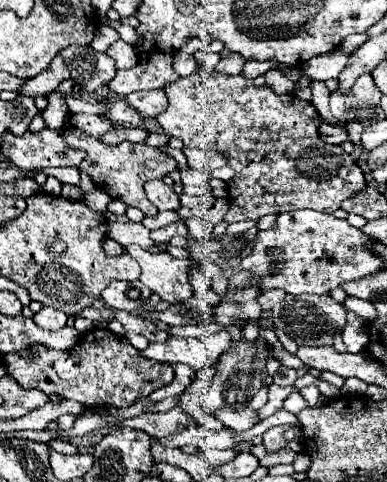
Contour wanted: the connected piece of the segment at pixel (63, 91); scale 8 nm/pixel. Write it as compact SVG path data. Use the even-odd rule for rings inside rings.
M65 79L53 93L47 95L47 109L41 113L45 117L45 123L49 129L59 129L63 123L65 123L65 115L69 113L67 109L67 95L73 93L73 81L71 79Z

